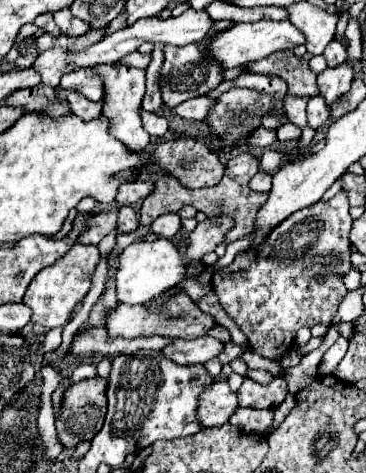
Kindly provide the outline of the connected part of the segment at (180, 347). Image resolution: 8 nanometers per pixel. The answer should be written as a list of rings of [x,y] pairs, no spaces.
[[[204,335],[194,341],[172,339],[170,347],[162,349],[162,355],[180,365],[196,365],[196,363],[206,363],[208,359],[214,359],[220,351],[222,351],[222,343],[210,335]]]

